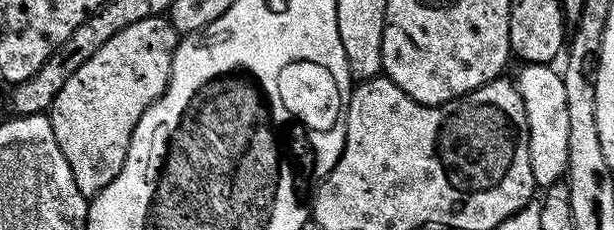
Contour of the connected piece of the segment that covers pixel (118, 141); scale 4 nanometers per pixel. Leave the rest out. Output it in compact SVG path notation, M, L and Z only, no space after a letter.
M165 16L140 19L132 27L124 27L120 35L112 35L104 47L64 83L60 95L49 107L52 135L72 167L72 179L87 199L92 199L124 167L136 123L148 107L161 97L170 82L172 59L180 34Z

